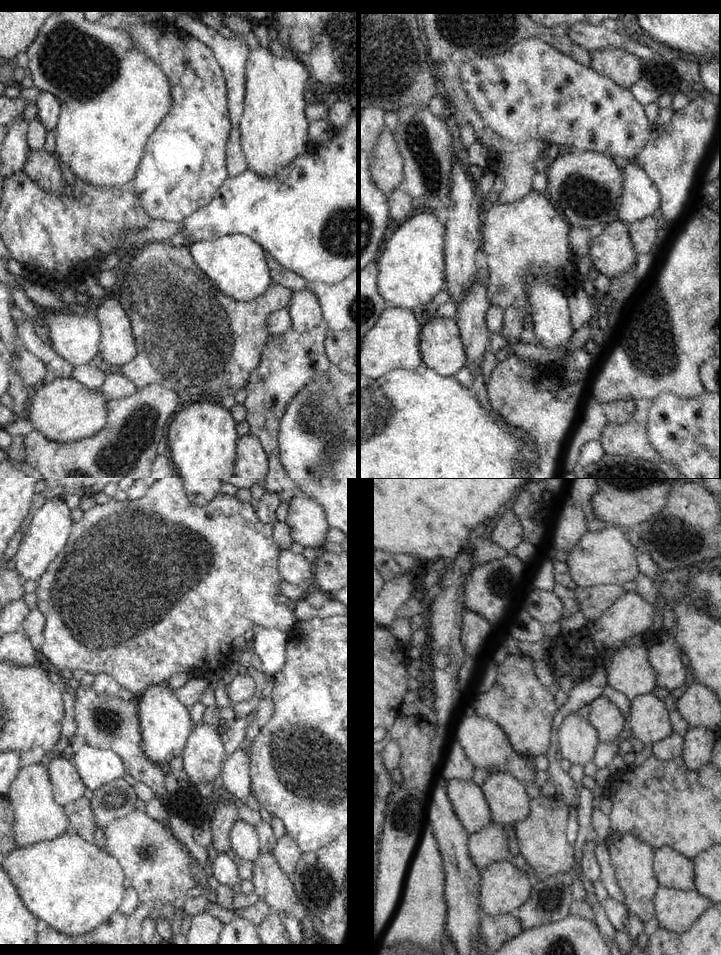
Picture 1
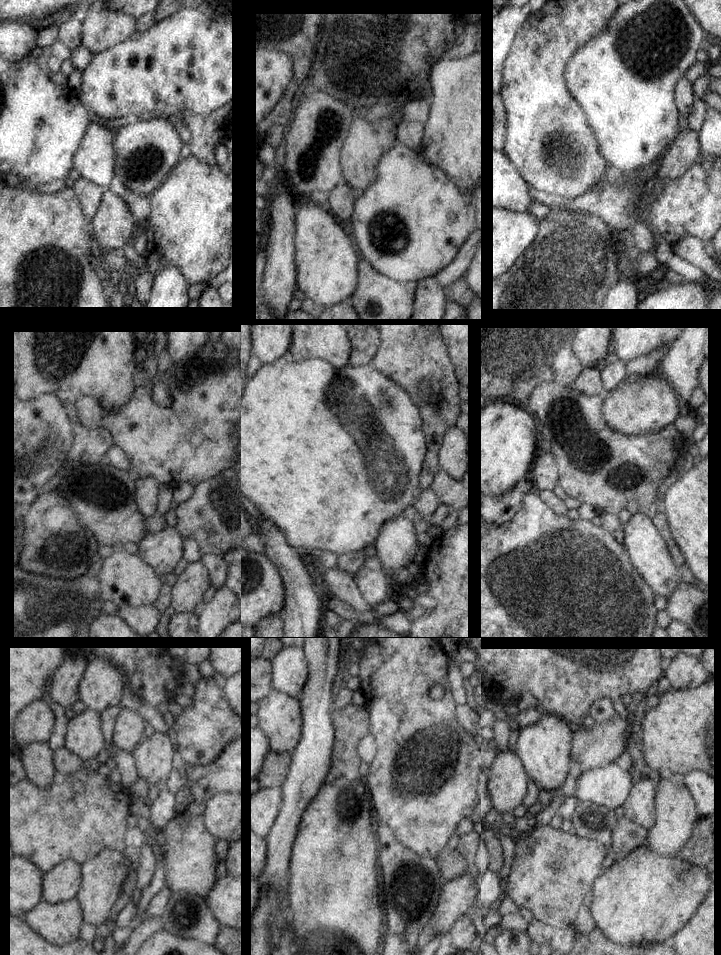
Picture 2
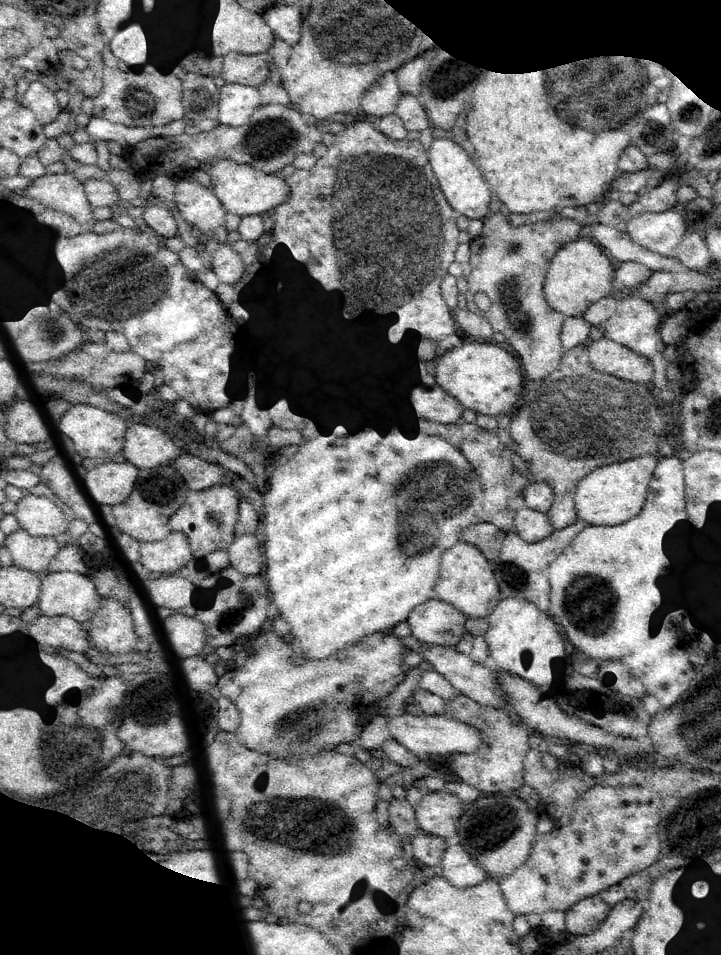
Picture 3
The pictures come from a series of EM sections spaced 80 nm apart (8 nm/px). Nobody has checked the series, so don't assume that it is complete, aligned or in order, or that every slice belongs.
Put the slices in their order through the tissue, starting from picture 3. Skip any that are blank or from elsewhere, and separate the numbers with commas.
3, 1, 2

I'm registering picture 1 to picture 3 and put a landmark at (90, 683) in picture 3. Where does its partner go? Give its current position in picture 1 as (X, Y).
(695, 605)

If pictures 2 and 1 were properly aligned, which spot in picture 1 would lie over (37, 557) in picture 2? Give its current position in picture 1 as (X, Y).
(700, 541)

